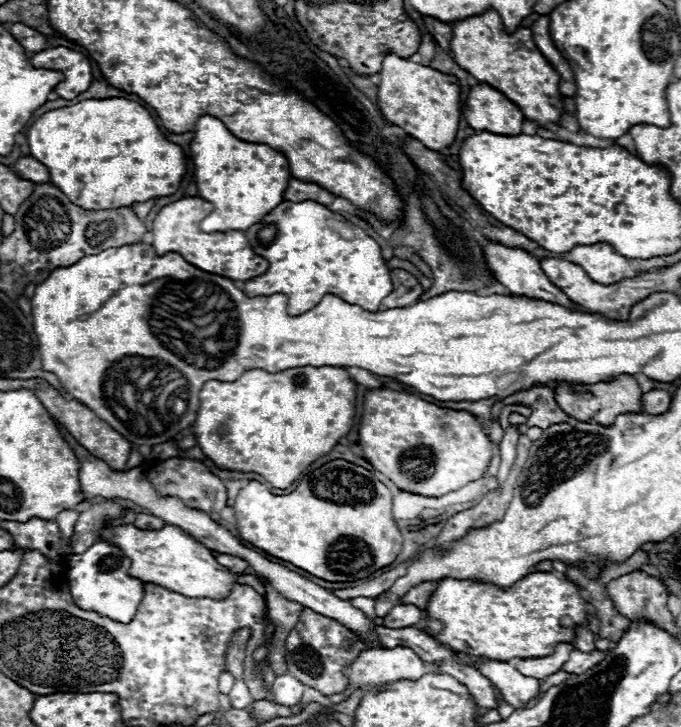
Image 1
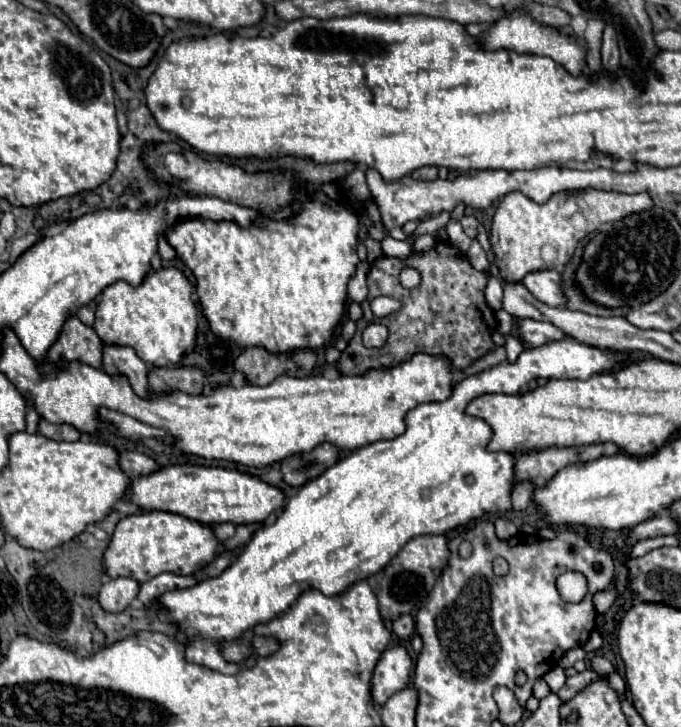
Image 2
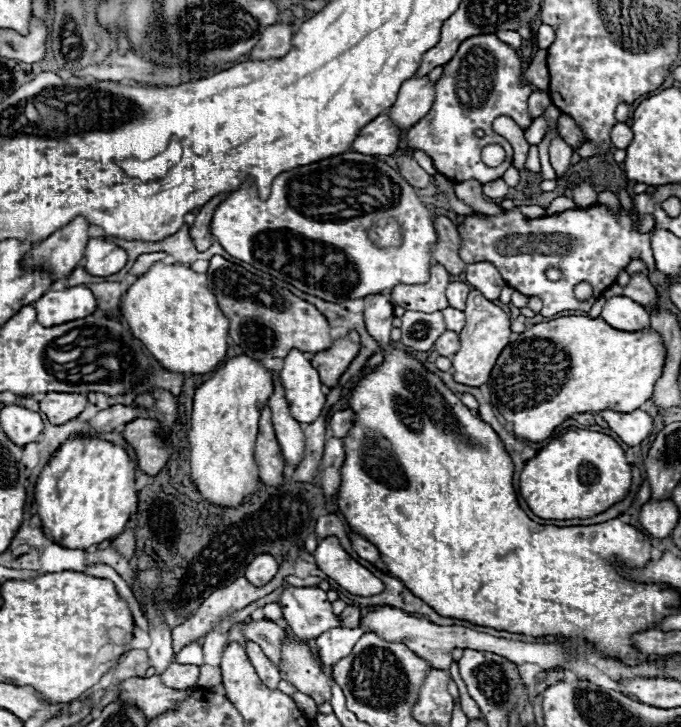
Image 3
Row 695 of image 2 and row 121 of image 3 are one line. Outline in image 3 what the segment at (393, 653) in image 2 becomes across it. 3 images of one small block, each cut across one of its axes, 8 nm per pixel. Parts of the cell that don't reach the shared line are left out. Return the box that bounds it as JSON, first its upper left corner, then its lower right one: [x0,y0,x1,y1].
[352,114,400,156]

